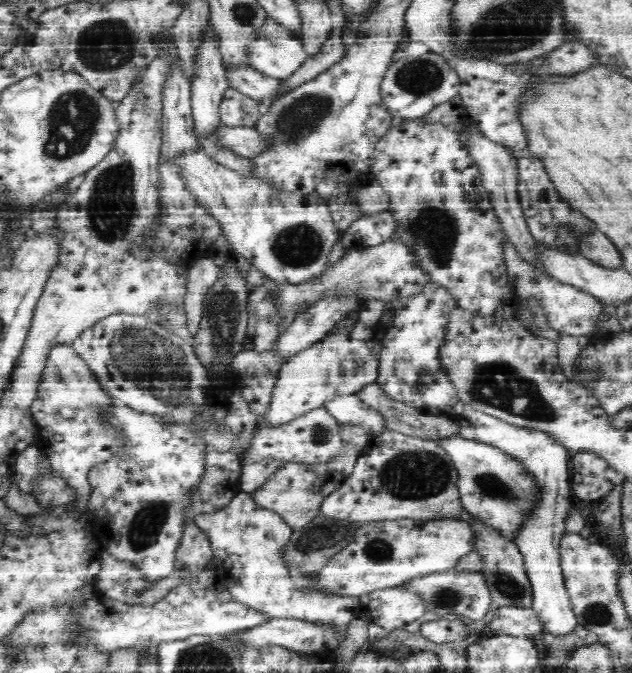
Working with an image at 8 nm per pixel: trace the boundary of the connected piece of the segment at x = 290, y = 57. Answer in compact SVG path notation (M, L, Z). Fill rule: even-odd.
M269 18L258 38L250 47L250 64L266 76L288 78L309 59L302 41Z

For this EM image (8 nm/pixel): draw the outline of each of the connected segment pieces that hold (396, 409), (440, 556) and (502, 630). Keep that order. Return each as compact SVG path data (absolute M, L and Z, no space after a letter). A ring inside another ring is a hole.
M377 382L366 385L357 395L368 406L384 414L392 431L433 441L462 437L458 415L428 415L415 411L400 401L392 400Z
M396 519L363 523L355 541L319 571L319 587L342 596L404 585L415 578L450 570L475 550L479 534L468 520Z
M499 607L492 611L491 614L492 619L487 624L491 636L511 635L530 638L543 632L540 621L530 609Z

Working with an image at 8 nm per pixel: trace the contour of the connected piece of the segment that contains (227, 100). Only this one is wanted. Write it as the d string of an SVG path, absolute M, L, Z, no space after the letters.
M230 87L220 104L220 116L226 127L255 127L263 117L261 104L244 93Z

